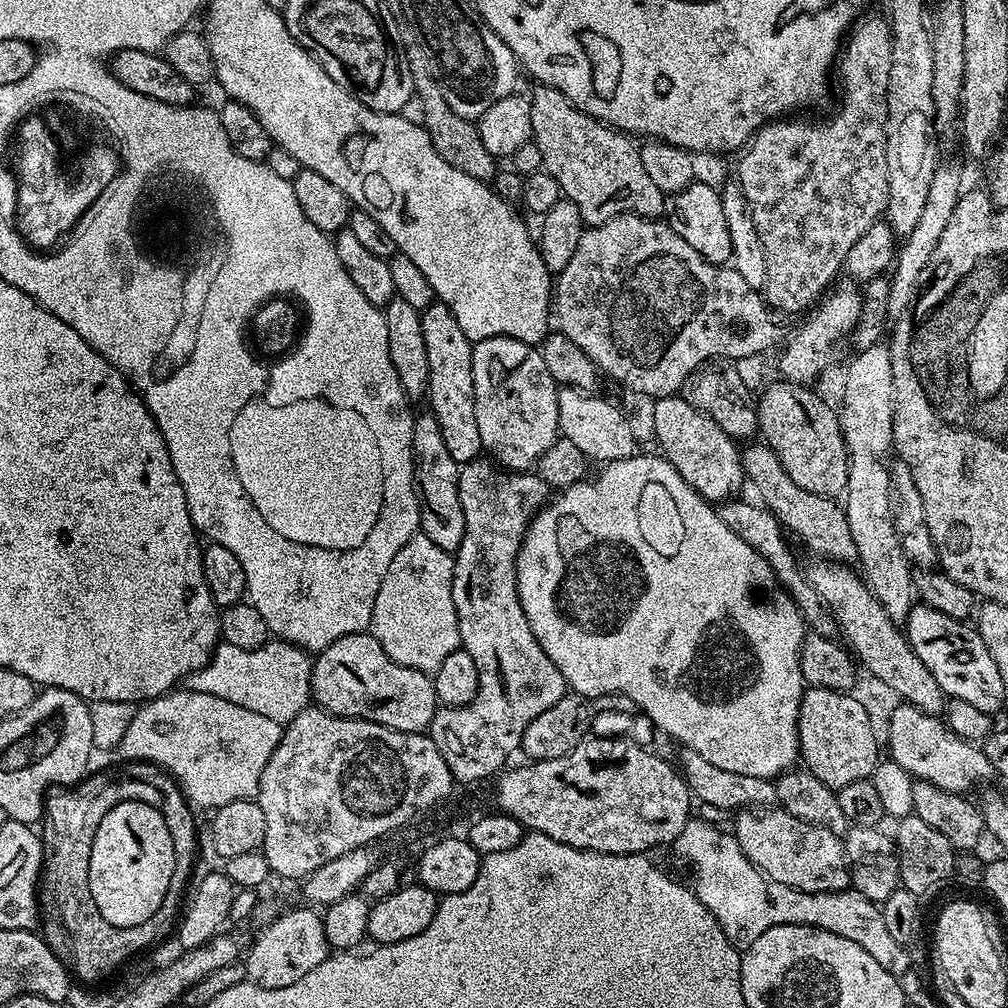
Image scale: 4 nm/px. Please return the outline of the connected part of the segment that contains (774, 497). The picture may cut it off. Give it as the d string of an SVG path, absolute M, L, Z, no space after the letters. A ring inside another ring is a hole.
M745 443L740 461L744 467L747 483L756 487L761 503L779 520L783 529L790 532L792 530L807 548L821 559L847 564L857 561L858 552L852 539L845 509L833 497L812 494L808 490L803 490L802 486L797 486L790 479L790 474L782 470L782 462L778 462L778 454L774 454L769 444Z

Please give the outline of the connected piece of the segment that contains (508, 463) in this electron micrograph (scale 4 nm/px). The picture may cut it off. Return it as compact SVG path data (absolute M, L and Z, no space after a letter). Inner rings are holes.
M509 336L478 340L472 345L472 373L474 418L478 418L478 438L482 438L483 451L489 452L487 455L505 470L531 469L561 435L558 385L550 370L546 370L543 351Z

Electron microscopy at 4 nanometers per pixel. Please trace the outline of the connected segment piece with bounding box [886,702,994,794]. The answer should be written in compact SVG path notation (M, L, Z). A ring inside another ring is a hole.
M899 703L890 717L886 752L891 760L916 780L925 780L944 791L967 793L967 788L983 776L992 776L986 754L975 743L962 740L948 729L940 716L927 716L912 704Z

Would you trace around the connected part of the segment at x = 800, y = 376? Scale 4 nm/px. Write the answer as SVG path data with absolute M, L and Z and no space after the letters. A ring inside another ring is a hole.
M840 288L829 291L811 309L808 321L792 336L788 345L783 345L784 353L780 356L780 373L783 379L789 382L812 382L819 372L828 368L832 355L836 352L840 340L847 341L852 333L856 331L856 324L860 320L860 306L862 296L859 291L852 288ZM812 316L812 317L811 317Z

